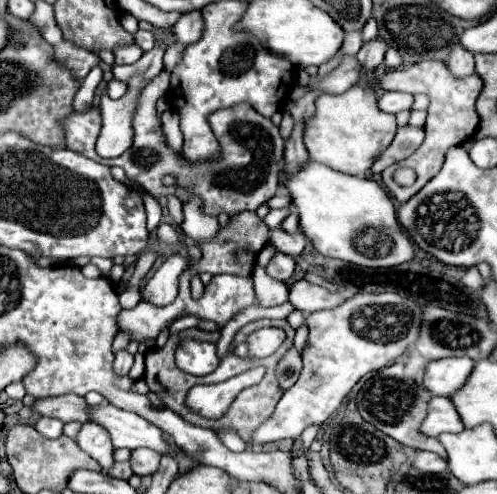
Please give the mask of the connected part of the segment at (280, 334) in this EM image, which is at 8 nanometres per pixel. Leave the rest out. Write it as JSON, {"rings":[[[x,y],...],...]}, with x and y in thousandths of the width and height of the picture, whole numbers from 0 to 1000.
{"rings":[[[529,662],[529,666],[517,666],[509,670],[501,682],[497,682],[497,727],[509,727],[509,723],[535,723],[553,713],[553,706],[565,698],[565,690],[571,690],[575,682],[573,672],[567,666],[553,662]]]}

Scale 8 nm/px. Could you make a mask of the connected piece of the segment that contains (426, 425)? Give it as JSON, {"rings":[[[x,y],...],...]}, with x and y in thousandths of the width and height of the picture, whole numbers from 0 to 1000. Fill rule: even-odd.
{"rings":[[[867,804],[859,844],[843,868],[851,881],[879,885],[887,877],[924,877],[932,868],[932,856],[899,804]]]}

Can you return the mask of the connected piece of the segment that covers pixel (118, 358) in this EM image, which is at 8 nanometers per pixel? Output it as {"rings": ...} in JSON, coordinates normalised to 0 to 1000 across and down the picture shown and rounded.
{"rings":[[[256,706],[235,711],[235,719],[231,719],[231,739],[227,739],[231,755],[239,755],[239,759],[256,759],[260,747],[264,747],[264,739],[268,739],[268,719],[264,719]]]}

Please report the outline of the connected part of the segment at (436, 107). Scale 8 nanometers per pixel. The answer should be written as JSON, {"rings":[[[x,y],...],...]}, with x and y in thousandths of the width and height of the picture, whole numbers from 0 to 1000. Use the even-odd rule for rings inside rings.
{"rings":[[[847,123],[827,132],[823,140],[799,140],[779,148],[767,164],[763,164],[767,180],[775,184],[815,184],[815,188],[855,188],[863,192],[867,209],[859,217],[859,245],[855,245],[855,285],[851,294],[815,326],[803,326],[787,338],[779,338],[771,346],[771,370],[775,379],[787,387],[787,395],[795,395],[795,403],[803,411],[823,407],[867,358],[875,358],[883,350],[883,342],[891,338],[895,326],[895,310],[903,298],[911,294],[928,294],[948,277],[948,253],[960,253],[960,229],[956,229],[956,204],[968,188],[968,160],[960,152],[948,152],[940,160],[911,160],[899,132],[891,123]],[[803,338],[827,338],[839,350],[839,366],[823,379],[807,379],[791,366],[791,346]]]}

